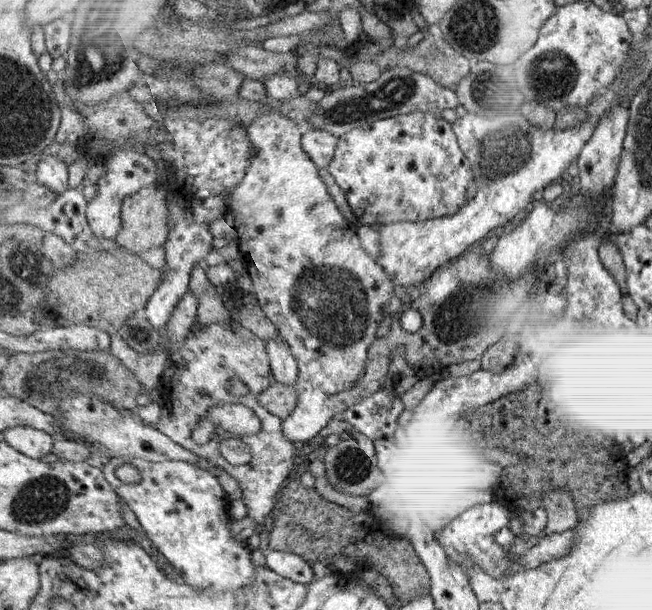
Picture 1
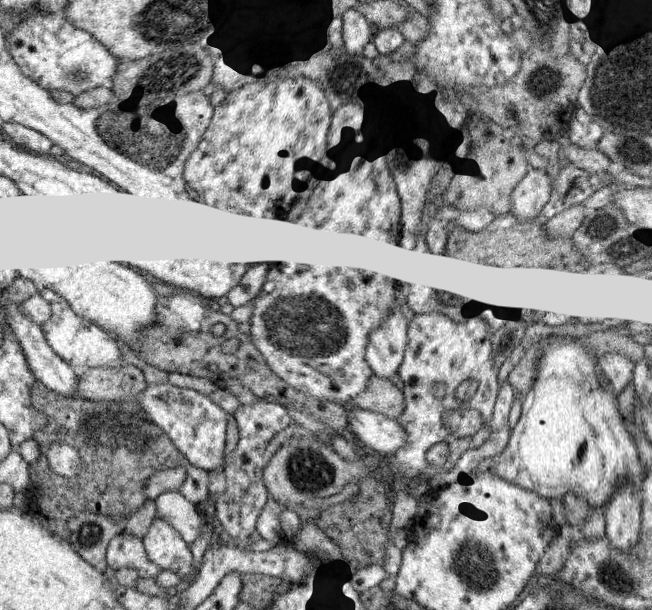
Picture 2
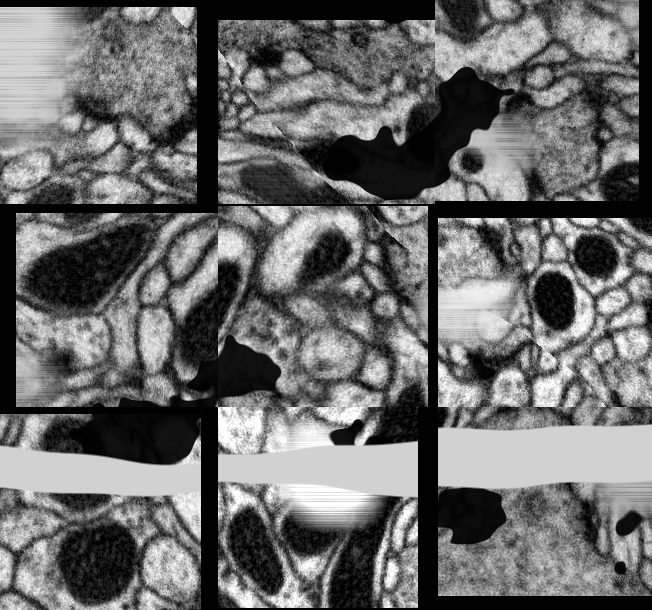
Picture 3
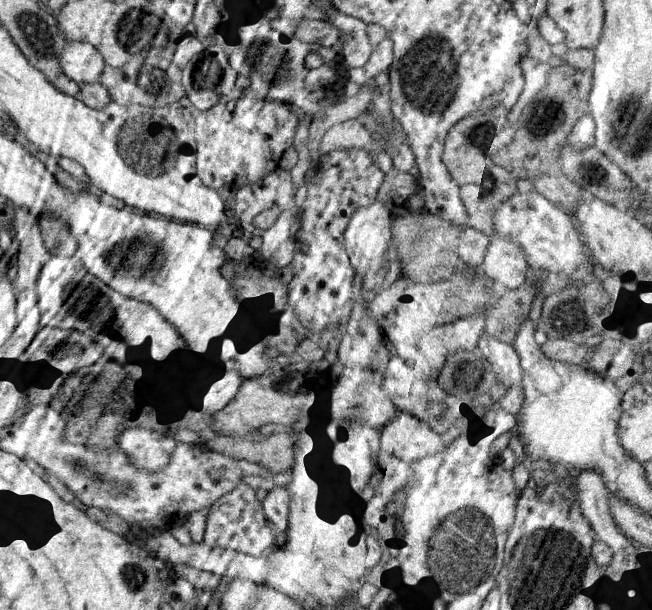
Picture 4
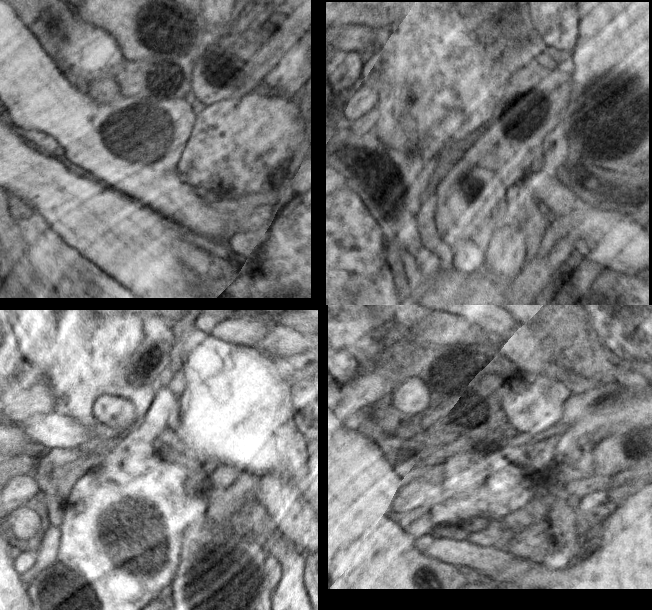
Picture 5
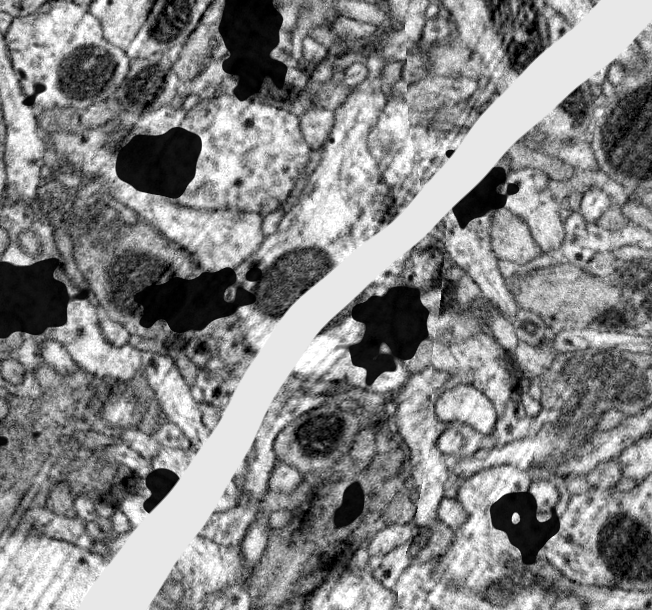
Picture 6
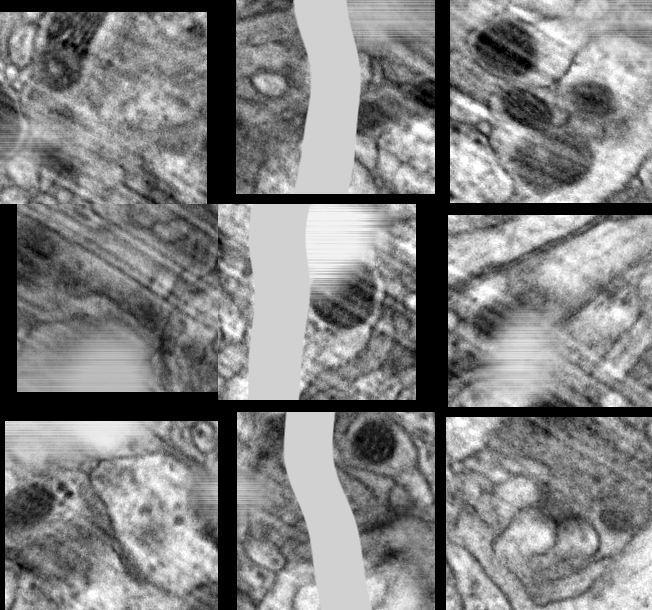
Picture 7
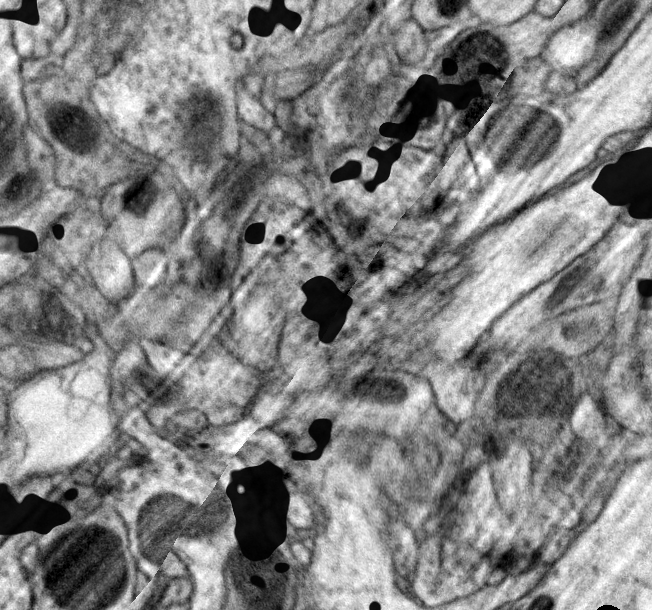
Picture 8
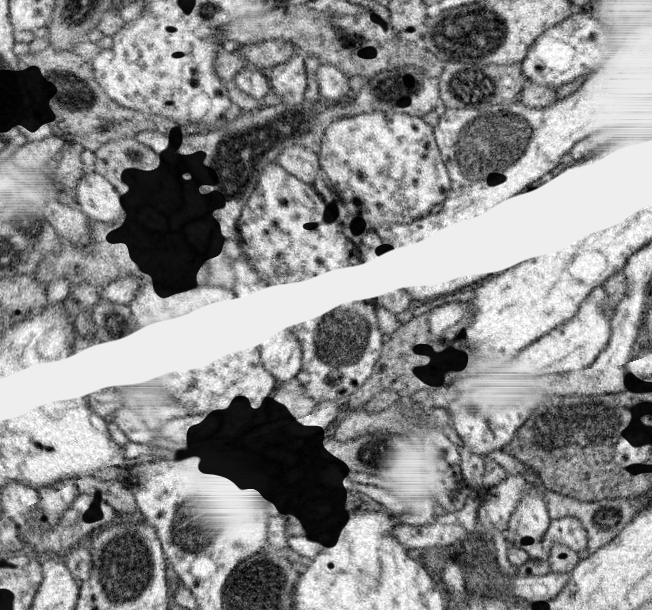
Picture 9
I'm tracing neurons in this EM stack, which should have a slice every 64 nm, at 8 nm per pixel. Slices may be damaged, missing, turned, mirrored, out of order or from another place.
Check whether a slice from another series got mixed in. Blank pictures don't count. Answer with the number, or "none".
3

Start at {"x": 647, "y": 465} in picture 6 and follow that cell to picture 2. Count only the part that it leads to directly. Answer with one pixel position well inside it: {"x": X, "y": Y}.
{"x": 621, "y": 520}

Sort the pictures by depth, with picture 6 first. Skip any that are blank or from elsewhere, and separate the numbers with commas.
6, 1, 7, 2, 9, 5, 8, 4

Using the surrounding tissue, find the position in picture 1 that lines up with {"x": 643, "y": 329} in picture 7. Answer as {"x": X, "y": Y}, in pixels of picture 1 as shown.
{"x": 584, "y": 319}

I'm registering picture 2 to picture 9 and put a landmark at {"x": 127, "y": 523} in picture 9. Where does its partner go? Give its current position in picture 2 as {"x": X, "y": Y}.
{"x": 557, "y": 580}

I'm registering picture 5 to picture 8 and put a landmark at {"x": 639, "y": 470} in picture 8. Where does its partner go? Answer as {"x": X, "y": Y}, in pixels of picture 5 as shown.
{"x": 359, "y": 438}

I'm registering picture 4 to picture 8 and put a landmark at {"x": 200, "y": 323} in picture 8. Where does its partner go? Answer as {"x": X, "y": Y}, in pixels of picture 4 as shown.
{"x": 425, "y": 246}

